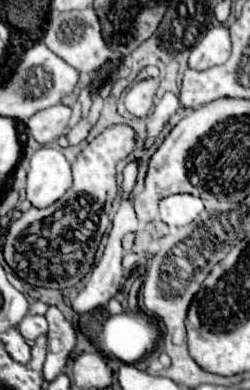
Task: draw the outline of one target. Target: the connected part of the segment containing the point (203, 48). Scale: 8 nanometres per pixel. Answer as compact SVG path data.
M215 25L191 49L187 67L195 69L195 71L205 71L209 67L221 65L229 59L229 51L231 51L231 43L229 43L227 27Z

